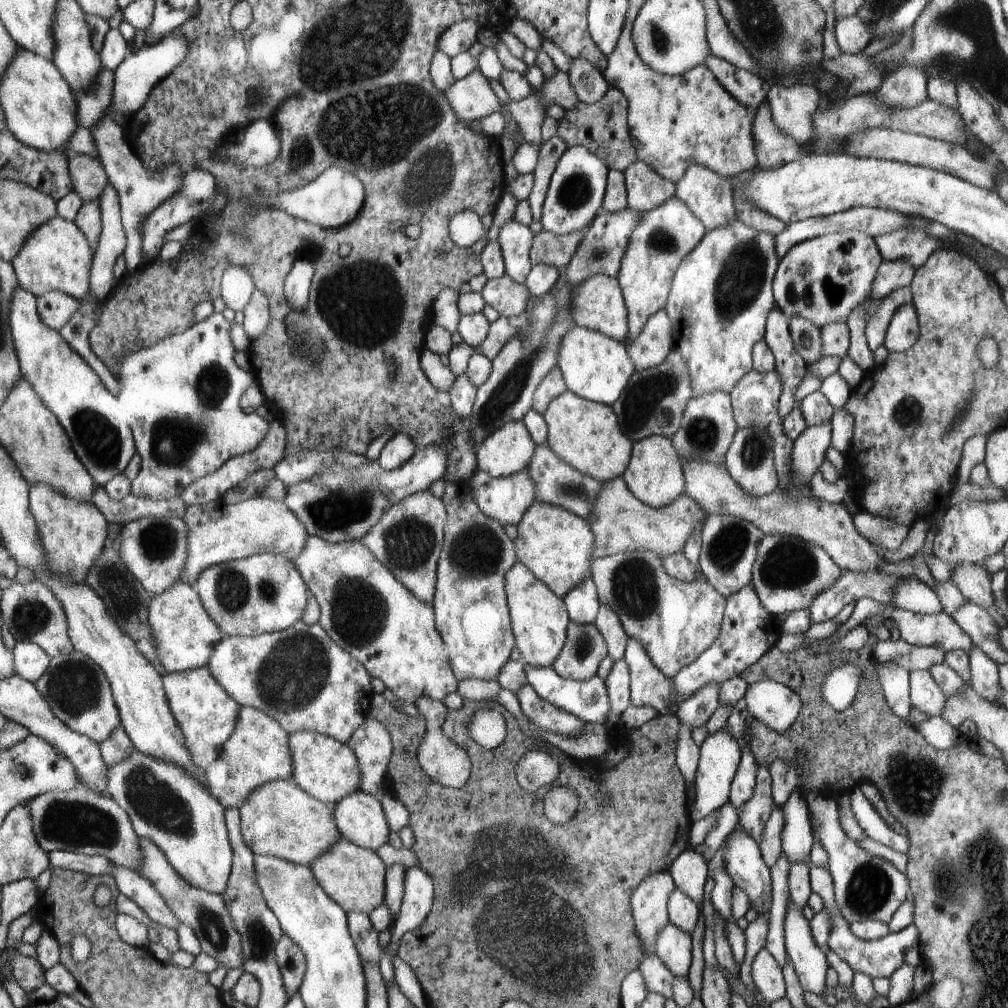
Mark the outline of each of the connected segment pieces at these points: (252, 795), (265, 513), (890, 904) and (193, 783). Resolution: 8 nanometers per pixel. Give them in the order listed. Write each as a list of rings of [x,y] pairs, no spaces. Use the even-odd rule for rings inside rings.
[[[292,778],[267,782],[255,788],[248,793],[238,811],[244,842],[254,855],[270,855],[309,866],[342,839],[334,824],[333,806],[312,798]]]
[[[250,497],[234,504],[215,501],[203,505],[187,505],[182,520],[188,526],[188,552],[179,581],[190,585],[211,566],[261,556],[270,552],[282,553],[294,560],[309,537],[304,525],[286,506],[283,499]]]
[[[801,790],[800,794],[808,806],[813,840],[818,840],[826,850],[828,871],[834,882],[834,895],[844,920],[848,925],[865,921],[889,924],[894,912],[897,912],[906,900],[912,898],[908,876],[896,866],[892,866],[888,860],[860,848],[860,844],[856,844],[856,841],[842,830],[837,801],[812,790]]]
[[[132,749],[118,764],[106,766],[108,798],[124,809],[136,834],[153,842],[174,870],[192,886],[221,895],[233,863],[225,808],[196,777],[173,762],[164,762]],[[154,830],[160,830],[164,836],[154,836]]]

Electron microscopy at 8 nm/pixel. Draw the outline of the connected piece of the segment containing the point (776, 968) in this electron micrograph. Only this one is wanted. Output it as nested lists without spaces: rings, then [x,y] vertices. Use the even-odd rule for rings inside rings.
[[[767,949],[760,950],[752,963],[750,976],[758,993],[768,1002],[778,1002],[786,996],[783,970]]]

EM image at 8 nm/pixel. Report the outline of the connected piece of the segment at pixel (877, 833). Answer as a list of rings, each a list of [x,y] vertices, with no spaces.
[[[859,787],[854,788],[850,794],[851,813],[854,814],[856,822],[860,824],[860,828],[866,832],[866,836],[880,842],[883,846],[894,848],[900,854],[907,854],[909,850],[907,836],[896,833],[886,824],[886,821],[866,799]]]

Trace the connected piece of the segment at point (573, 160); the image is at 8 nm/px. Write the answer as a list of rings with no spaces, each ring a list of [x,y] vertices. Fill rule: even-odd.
[[[582,146],[567,149],[552,174],[552,180],[550,180],[550,186],[545,196],[541,214],[543,229],[558,236],[590,226],[593,218],[602,212],[607,172],[603,161],[590,150]]]

